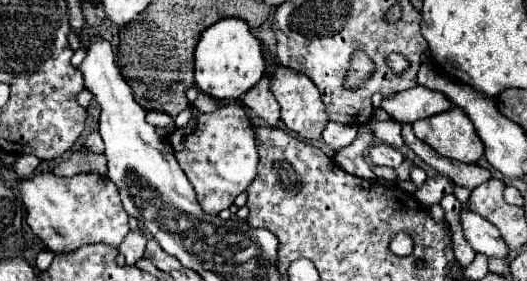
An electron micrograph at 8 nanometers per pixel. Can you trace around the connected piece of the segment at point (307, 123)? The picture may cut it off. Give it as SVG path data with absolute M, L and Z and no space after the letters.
M275 63L273 71L269 73L269 89L281 107L281 121L287 125L287 129L295 131L303 139L311 139L311 141L321 139L321 133L323 133L329 117L327 117L321 93L317 91L315 83L309 81L309 77Z

